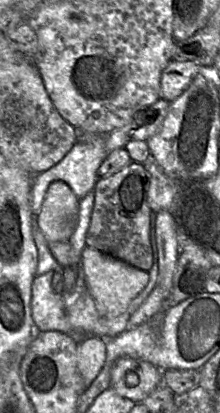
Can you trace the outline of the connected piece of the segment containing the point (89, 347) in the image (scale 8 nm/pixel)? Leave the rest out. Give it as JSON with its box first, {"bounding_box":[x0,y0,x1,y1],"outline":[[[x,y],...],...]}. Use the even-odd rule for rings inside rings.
{"bounding_box":[77,336,106,386],"outline":[[[86,336],[77,346],[77,365],[85,386],[90,386],[106,359],[106,339]]]}

